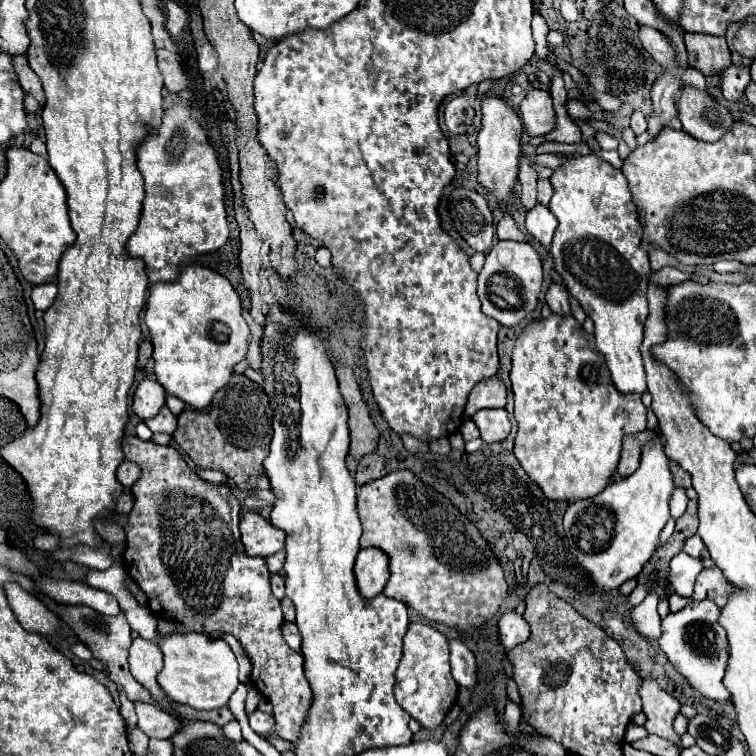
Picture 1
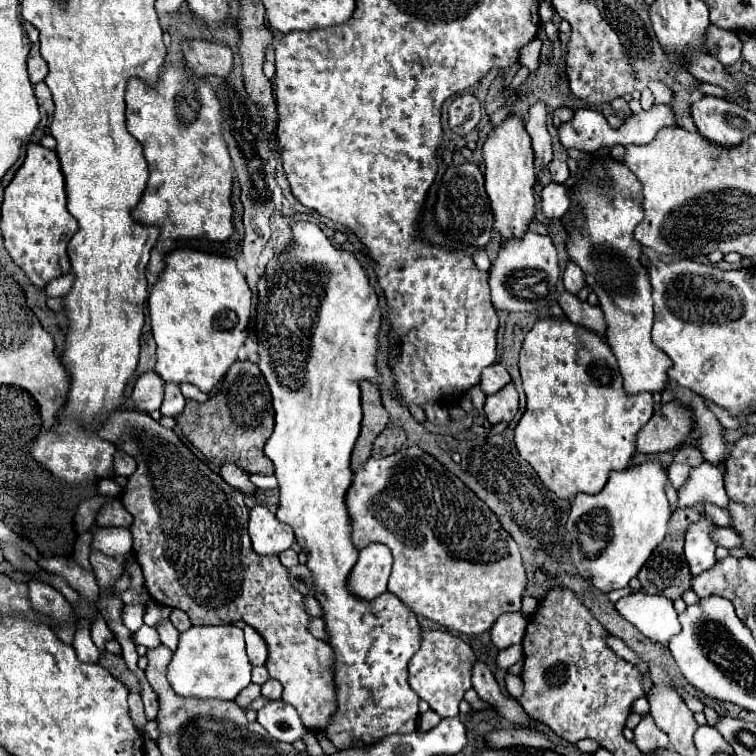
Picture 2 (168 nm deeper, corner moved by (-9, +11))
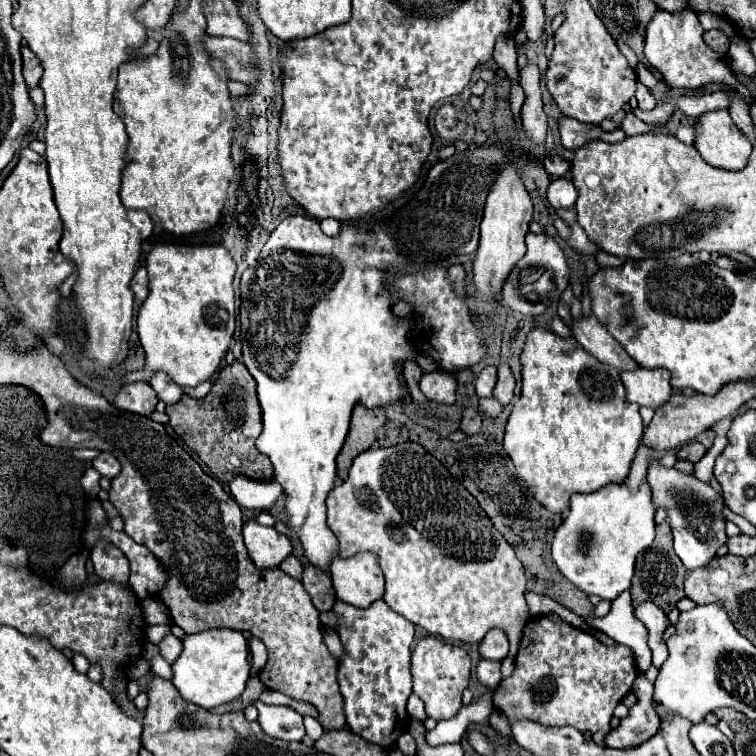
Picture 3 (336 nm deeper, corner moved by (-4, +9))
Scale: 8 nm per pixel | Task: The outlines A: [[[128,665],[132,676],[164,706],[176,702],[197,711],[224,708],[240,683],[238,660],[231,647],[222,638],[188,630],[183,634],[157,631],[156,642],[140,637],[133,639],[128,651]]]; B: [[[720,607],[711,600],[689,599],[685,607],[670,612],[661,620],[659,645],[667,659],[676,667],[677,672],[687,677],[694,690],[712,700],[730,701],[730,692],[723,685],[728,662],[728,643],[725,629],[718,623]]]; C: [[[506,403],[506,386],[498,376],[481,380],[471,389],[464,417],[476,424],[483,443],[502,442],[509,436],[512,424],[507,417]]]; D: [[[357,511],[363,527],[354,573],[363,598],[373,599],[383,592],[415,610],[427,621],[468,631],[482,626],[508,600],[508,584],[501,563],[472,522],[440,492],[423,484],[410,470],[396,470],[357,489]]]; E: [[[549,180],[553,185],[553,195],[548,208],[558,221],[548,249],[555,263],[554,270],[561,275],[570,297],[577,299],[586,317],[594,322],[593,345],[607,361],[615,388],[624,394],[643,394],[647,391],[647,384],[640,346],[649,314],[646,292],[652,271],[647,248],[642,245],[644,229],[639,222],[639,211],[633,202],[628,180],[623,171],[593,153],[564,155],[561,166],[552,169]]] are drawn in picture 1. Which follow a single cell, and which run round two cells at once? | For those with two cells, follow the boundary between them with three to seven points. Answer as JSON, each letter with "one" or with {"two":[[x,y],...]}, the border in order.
{"A":{"two":[[156,642],[162,655],[163,664],[155,678],[169,701]]},"B":"one","C":{"two":[[504,409],[502,407],[480,409],[470,419]]},"D":{"two":[[360,548],[376,546],[388,558],[390,575],[383,591]]},"E":"one"}

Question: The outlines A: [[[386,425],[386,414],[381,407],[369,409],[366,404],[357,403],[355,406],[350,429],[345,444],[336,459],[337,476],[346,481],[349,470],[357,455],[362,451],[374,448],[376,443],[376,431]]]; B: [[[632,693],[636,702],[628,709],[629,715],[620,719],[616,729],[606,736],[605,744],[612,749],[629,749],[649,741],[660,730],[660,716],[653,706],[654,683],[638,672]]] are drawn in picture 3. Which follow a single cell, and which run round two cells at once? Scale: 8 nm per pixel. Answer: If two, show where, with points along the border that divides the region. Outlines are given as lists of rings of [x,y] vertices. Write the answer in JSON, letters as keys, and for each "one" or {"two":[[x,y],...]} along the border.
{"A":"one","B":"one"}

